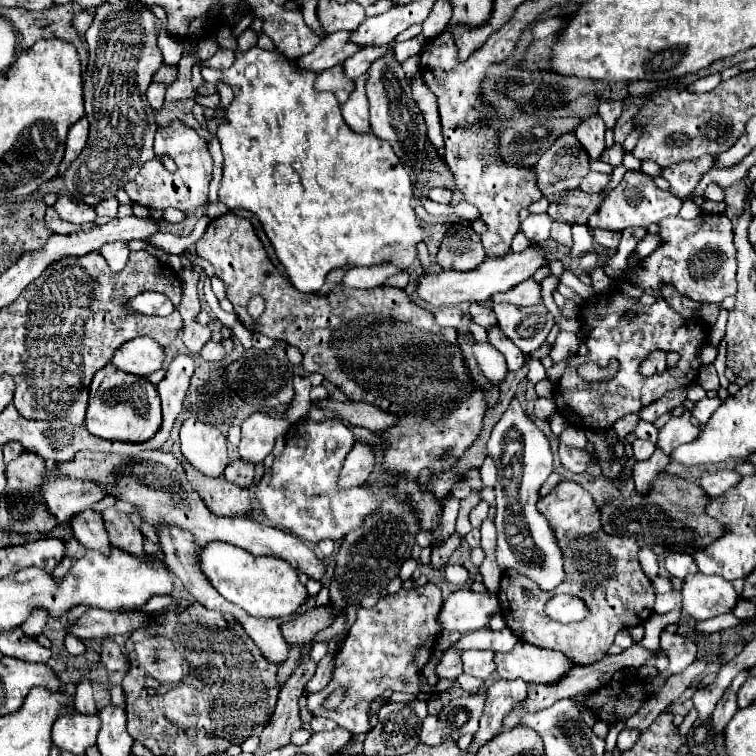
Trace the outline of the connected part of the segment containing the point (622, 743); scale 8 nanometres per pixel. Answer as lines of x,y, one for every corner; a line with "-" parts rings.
628,728
622,730
620,736
618,736
618,748
620,748
620,750
628,750
628,748
632,748
634,742
638,740
638,736
640,736
638,730
628,730

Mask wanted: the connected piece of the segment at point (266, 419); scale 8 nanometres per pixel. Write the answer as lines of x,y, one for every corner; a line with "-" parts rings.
254,412
242,424
242,442
238,446
240,458
248,462
262,462
274,448
280,434
286,434
290,422
284,418
274,418
268,412

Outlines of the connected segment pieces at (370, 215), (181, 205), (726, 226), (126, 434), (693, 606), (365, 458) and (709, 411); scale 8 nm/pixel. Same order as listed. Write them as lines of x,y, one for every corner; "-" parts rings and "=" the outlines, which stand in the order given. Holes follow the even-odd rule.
234,42
234,54
236,54
236,60
228,70
202,68
202,76
204,76
206,82
215,85
218,82
224,82
234,90
234,100
226,108
224,124
220,124
218,132
216,132
216,138
220,140
222,154
224,154
224,176
222,176
222,186
220,186
220,202
224,202
230,210
232,208
246,208
246,210
250,210
258,216
266,236
270,238
272,246
276,248
276,254
278,254
280,262
286,268
286,274
288,274
290,282
300,292
318,292
322,288
324,280
326,280
326,274
330,270
342,268
346,264
372,266
372,264
392,260
398,266
402,266
404,270
410,268
410,264
414,262
414,256
416,256
416,244
424,240
424,230
420,228
420,224
416,220
416,214
414,214
414,208
412,208
412,196
414,194
412,194
410,172
404,168
404,164
398,160
398,156
392,152
392,148
388,148
388,144
384,144
384,140
372,136
370,132
368,134
356,134
354,130
350,130
348,124
342,118
340,104
338,104
336,96
332,96
332,92
318,92
314,88
314,82
316,82
318,74
302,70
296,60
284,60
284,56
280,56
280,52
276,52
276,50
268,52
268,50
262,50
260,46
252,46
250,50
240,52
236,42
=
172,122
164,128
158,128
156,140
154,140
154,152
156,158
146,162
138,176
124,186
126,194
132,198
134,204
142,204
152,210
164,210
164,208
178,208
182,212
192,212
200,208
208,200
208,184
212,180
212,156
208,152
208,142
200,138
192,128
188,128
182,122
-
160,156
168,156
176,162
176,172
168,172
162,168
=
700,214
694,220
684,220
680,216
670,216
660,220
660,246
644,260
640,260
638,270
630,276
630,284
636,288
658,290
664,284
672,284
680,294
694,302
714,302
720,304
726,296
736,294
736,248
732,242
732,222
724,214
=
106,364
104,370
98,370
90,384
90,402
86,412
86,428
90,434
104,440
126,440
126,442
146,442
150,440
162,424
160,398
158,390
148,378
132,376
120,372
=
692,574
684,580
682,588
684,596
684,610
694,620
708,620
726,612
738,602
738,594
732,582
720,576
706,576
706,574
=
356,442
352,452
346,456
342,476
340,476
340,488
350,488
354,484
366,482
372,470
374,470
372,446
366,442
=
716,396
716,398
704,398
704,400
696,402
696,406
694,406
694,410
692,410
692,416
698,418
700,424
706,424
708,418
716,412
718,406
720,406
720,398
718,398
718,396

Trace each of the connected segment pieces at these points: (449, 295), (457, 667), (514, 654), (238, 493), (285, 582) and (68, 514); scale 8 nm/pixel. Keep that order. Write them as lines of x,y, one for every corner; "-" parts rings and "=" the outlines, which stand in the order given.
540,244
528,246
524,252
508,252
504,258
486,258
484,264
470,272
438,272
438,274
428,274
418,280
418,294
424,298
432,308
442,308
442,306
454,306
460,302
482,302
488,300
494,292
508,292
520,282
528,280
534,276
534,272
546,262
548,258
548,248
542,248
=
448,648
446,654
442,656
436,674
440,678
456,678
462,674
462,664
460,664
460,650
456,648
=
518,642
512,652
496,654
498,676
504,680
522,678
526,684
552,686
560,682
576,664
562,652
550,648
536,648
528,642
=
182,464
188,476
188,482
192,488
200,494
204,504
218,516
246,516
250,510
250,490
240,488
238,484
232,484
224,478
224,474
212,478
196,472
192,464
=
210,542
200,554
200,568
226,600
244,608
254,618
284,618
296,614
308,600
306,586
298,580
292,566
280,558
252,556
232,544
=
48,480
42,488
46,506
58,518
58,522
70,520
74,514
92,508
108,496
104,488
92,484
90,480

